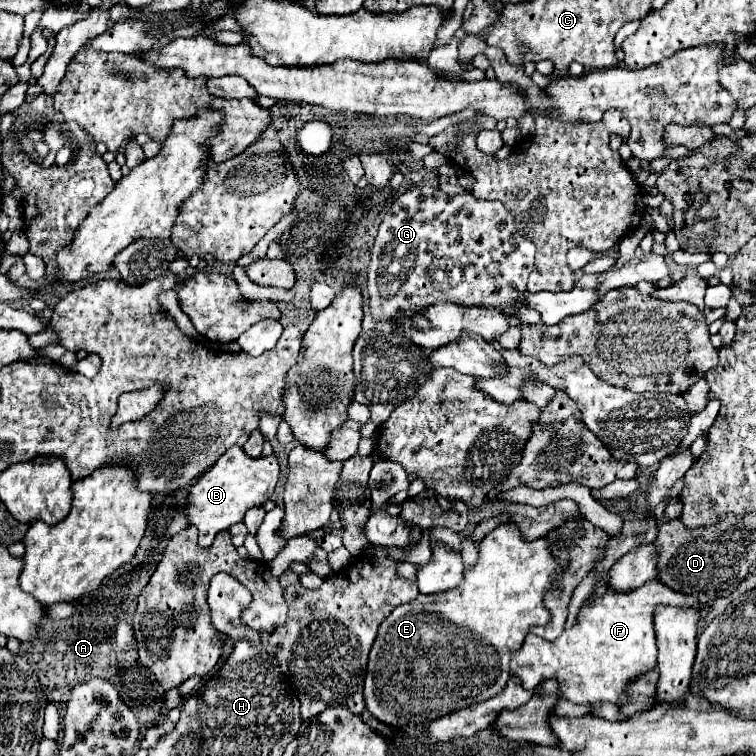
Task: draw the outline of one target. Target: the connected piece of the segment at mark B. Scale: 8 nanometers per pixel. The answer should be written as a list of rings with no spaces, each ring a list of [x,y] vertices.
[[[230,447],[214,463],[214,467],[208,469],[206,475],[202,475],[192,485],[184,505],[184,515],[188,517],[190,525],[198,529],[200,547],[210,547],[216,533],[228,531],[230,525],[240,523],[248,509],[264,505],[274,493],[278,473],[280,473],[280,467],[274,455],[252,459],[242,451],[242,447]]]

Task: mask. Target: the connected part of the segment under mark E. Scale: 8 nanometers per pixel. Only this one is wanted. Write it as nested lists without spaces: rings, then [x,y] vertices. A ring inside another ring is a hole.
[[[514,523],[492,529],[478,543],[478,561],[464,571],[460,587],[432,595],[418,595],[412,603],[396,607],[380,623],[366,669],[366,711],[380,723],[406,729],[498,695],[510,677],[510,655],[522,647],[528,629],[550,621],[550,611],[542,605],[542,595],[550,589],[556,573],[564,571],[564,567],[566,563],[560,563],[548,551],[546,539],[524,541]]]

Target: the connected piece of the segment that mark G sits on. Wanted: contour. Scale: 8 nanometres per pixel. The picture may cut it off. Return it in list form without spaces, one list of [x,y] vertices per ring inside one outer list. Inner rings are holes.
[[[420,187],[400,195],[386,215],[378,229],[368,269],[370,313],[376,321],[388,323],[406,311],[412,313],[412,321],[420,329],[426,329],[428,321],[422,317],[422,311],[436,301],[492,307],[504,313],[514,313],[520,307],[518,299],[526,291],[536,247],[516,233],[516,221],[500,201],[480,201],[468,191],[446,195],[440,189]]]

